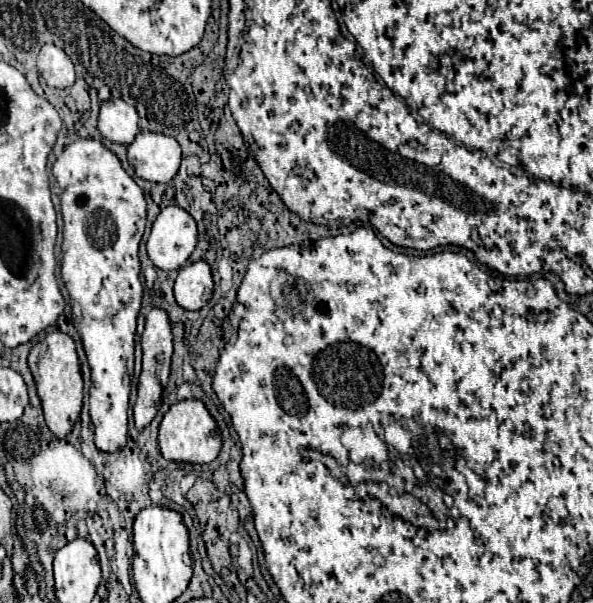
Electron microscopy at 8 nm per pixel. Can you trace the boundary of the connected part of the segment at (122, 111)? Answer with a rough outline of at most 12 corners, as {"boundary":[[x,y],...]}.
{"boundary":[[121,98],[101,104],[99,130],[127,146],[139,114]]}

